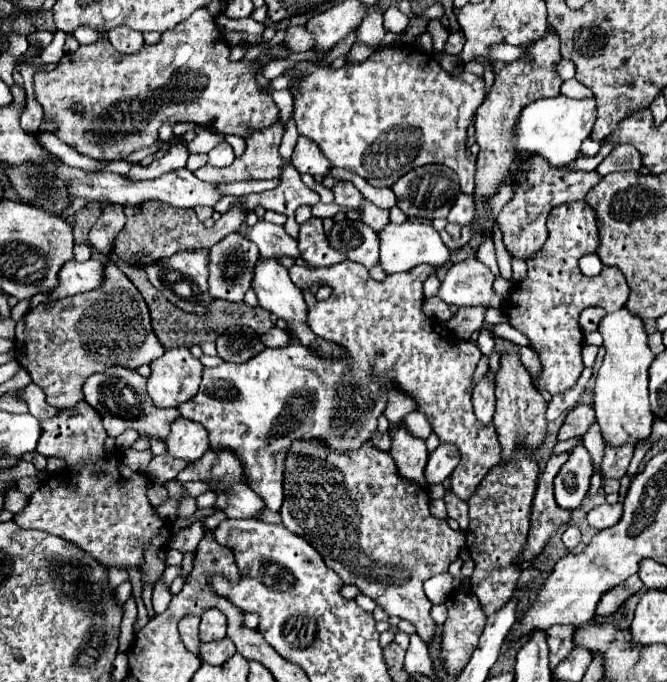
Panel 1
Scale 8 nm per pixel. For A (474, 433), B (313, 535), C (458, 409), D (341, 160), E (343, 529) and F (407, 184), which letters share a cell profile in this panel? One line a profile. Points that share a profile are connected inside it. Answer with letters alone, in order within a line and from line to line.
A C
B E
D
F

